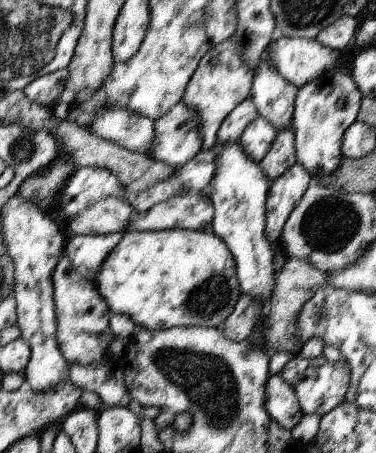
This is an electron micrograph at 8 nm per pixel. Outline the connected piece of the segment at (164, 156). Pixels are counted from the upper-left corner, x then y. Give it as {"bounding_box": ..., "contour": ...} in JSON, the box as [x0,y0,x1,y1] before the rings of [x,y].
{"bounding_box":[148,101,202,168],"contour":[[[179,101],[162,119],[154,120],[154,147],[148,155],[177,168],[189,163],[202,150],[201,122],[197,109]]]}

